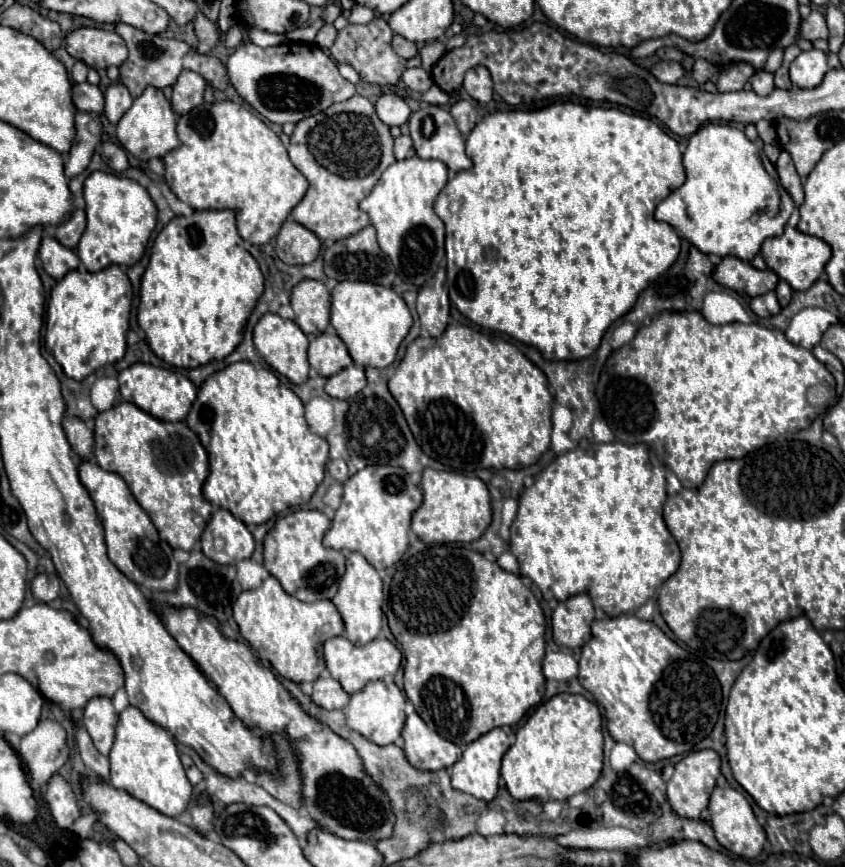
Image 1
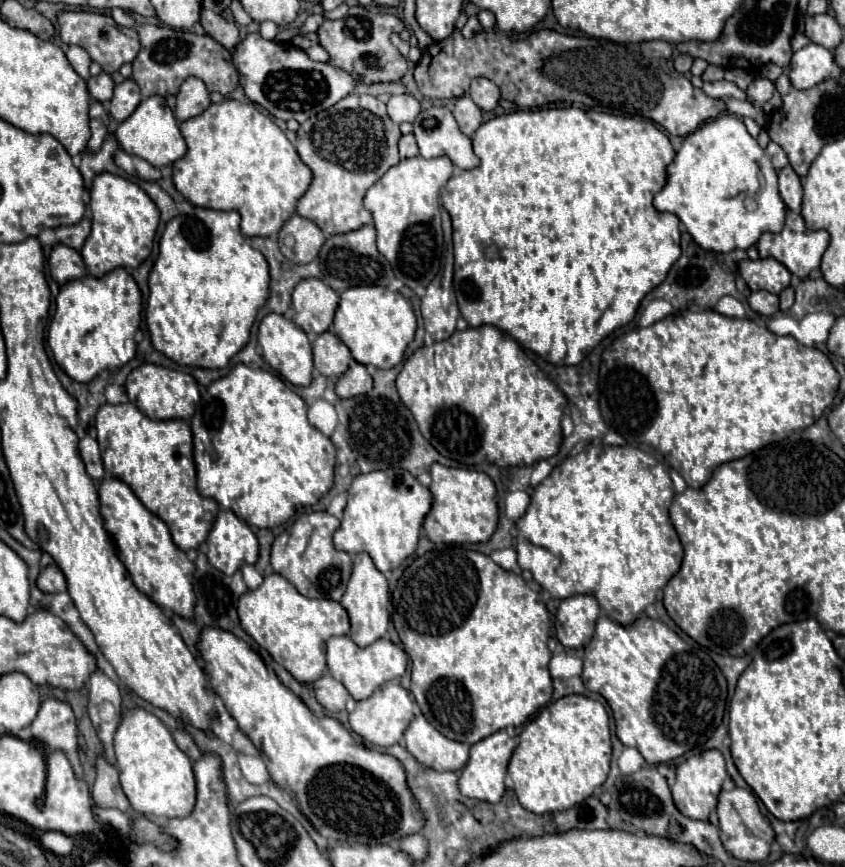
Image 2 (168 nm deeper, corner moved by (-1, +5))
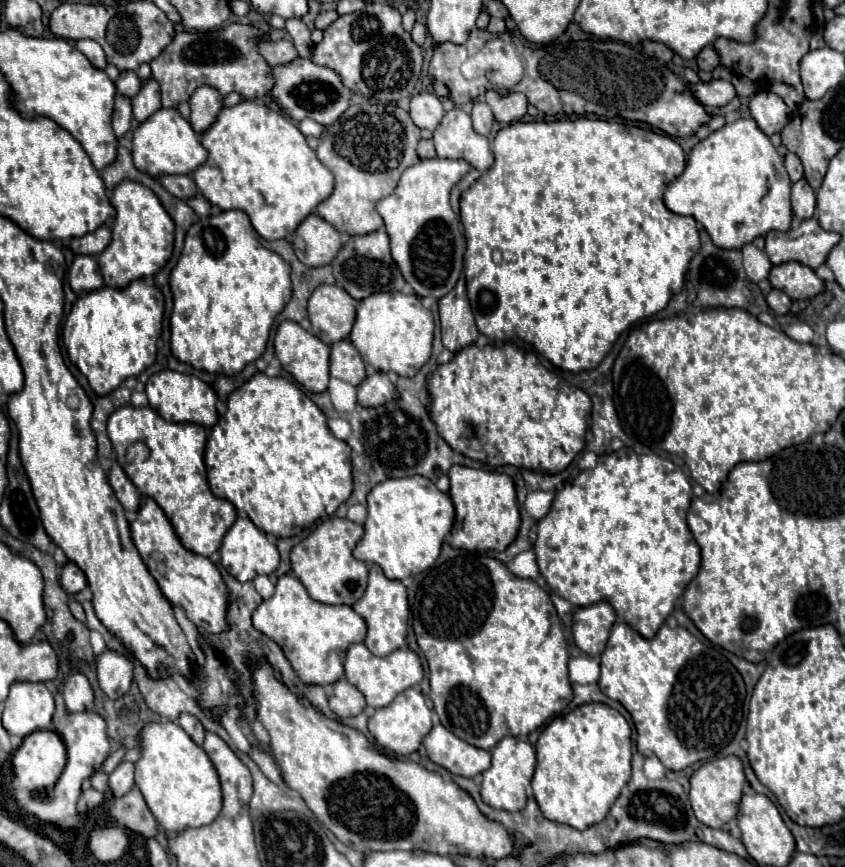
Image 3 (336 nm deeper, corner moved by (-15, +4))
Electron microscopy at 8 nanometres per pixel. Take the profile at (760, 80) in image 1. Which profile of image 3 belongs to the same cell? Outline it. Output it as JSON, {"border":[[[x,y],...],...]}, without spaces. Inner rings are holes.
{"border":[[[762,90],[752,98],[752,118],[764,134],[772,136],[782,132],[782,128],[788,124],[790,108],[774,92]]]}

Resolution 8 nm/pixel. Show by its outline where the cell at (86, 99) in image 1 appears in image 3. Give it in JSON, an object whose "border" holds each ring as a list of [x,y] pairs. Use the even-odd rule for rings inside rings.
{"border":[[[126,70],[126,72],[120,72],[120,78],[116,80],[116,88],[118,88],[118,94],[126,96],[126,98],[134,98],[136,92],[140,92],[140,78],[136,76],[136,72],[132,70]]]}

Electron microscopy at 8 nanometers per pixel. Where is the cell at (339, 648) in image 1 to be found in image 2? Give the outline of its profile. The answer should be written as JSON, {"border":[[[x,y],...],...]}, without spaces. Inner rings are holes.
{"border":[[[342,635],[342,637],[330,637],[326,641],[326,661],[328,661],[328,671],[334,675],[334,679],[338,679],[348,689],[348,693],[356,701],[360,701],[370,697],[382,683],[402,677],[408,665],[408,655],[388,637],[382,637],[362,649],[350,637]]]}

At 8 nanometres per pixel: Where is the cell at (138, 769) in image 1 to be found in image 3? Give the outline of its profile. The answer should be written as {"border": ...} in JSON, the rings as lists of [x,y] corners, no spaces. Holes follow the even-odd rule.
{"border":[[[152,722],[140,732],[142,758],[136,762],[136,786],[140,788],[150,812],[166,832],[184,832],[186,828],[200,828],[210,824],[222,810],[222,790],[216,768],[202,746],[198,746],[176,722]]]}

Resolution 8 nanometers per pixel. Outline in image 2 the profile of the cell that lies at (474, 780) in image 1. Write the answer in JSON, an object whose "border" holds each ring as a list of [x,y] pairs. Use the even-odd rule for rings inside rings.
{"border":[[[496,731],[488,737],[484,737],[482,741],[474,743],[470,747],[470,759],[464,765],[460,779],[458,779],[458,787],[460,787],[462,795],[490,801],[490,803],[498,803],[504,795],[504,775],[506,775],[506,767],[508,767],[508,761],[510,761],[514,747],[516,747],[516,741],[506,731]]]}

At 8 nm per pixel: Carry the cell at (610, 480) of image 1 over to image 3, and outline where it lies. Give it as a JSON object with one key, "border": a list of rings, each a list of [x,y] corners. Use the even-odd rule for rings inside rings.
{"border":[[[630,448],[602,454],[596,468],[580,472],[574,482],[556,494],[550,514],[538,522],[534,550],[540,574],[556,596],[574,606],[590,606],[604,600],[612,604],[622,622],[644,638],[652,638],[700,568],[700,548],[686,524],[690,500],[692,486],[674,462],[656,454],[636,454]]]}

